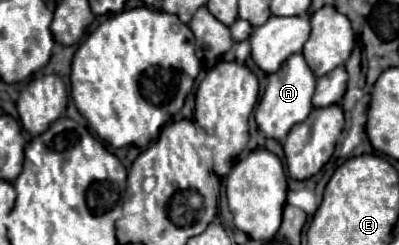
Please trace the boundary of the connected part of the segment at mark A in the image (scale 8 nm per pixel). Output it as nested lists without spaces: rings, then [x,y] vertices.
[[[292,54],[282,66],[280,70],[276,70],[274,74],[268,74],[268,86],[266,92],[254,112],[256,124],[258,128],[268,136],[268,138],[276,138],[280,144],[284,142],[286,134],[290,132],[290,128],[298,122],[304,122],[312,110],[312,96],[314,96],[314,88],[316,88],[316,78],[314,74],[310,74],[310,68],[306,66],[306,60],[302,58],[302,54]]]

